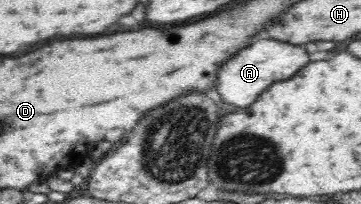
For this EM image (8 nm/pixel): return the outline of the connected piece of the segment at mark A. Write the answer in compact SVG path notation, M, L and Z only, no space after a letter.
M257 40L253 46L243 48L237 56L233 56L229 62L225 62L219 68L219 78L217 78L217 92L221 94L223 102L233 104L237 108L245 108L253 104L267 86L293 78L303 66L307 66L309 54L304 46L295 46L287 42L277 42L277 40Z

